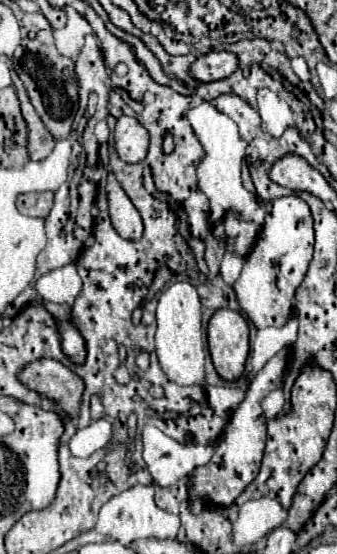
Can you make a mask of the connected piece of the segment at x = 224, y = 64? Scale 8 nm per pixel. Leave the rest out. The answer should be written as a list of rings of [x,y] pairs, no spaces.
[[[209,52],[191,66],[191,74],[199,82],[223,80],[231,76],[233,70],[237,70],[237,56],[233,52]]]

